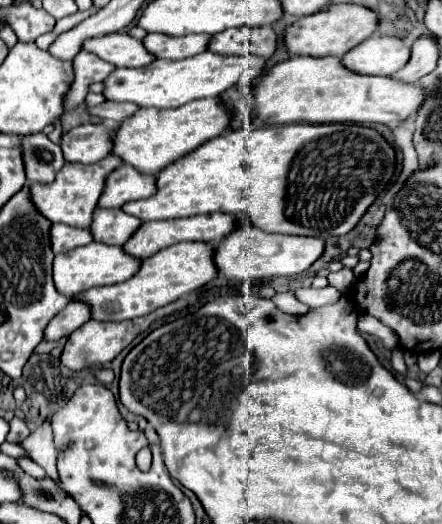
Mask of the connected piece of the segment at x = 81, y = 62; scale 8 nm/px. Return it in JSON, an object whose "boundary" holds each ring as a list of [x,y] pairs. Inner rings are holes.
{"boundary":[[[80,51],[76,55],[74,63],[74,71],[76,71],[76,83],[72,85],[70,95],[66,97],[66,109],[72,109],[74,105],[82,103],[88,95],[88,89],[92,83],[104,81],[116,67],[104,59],[100,59],[98,55],[90,53],[90,51]]]}

